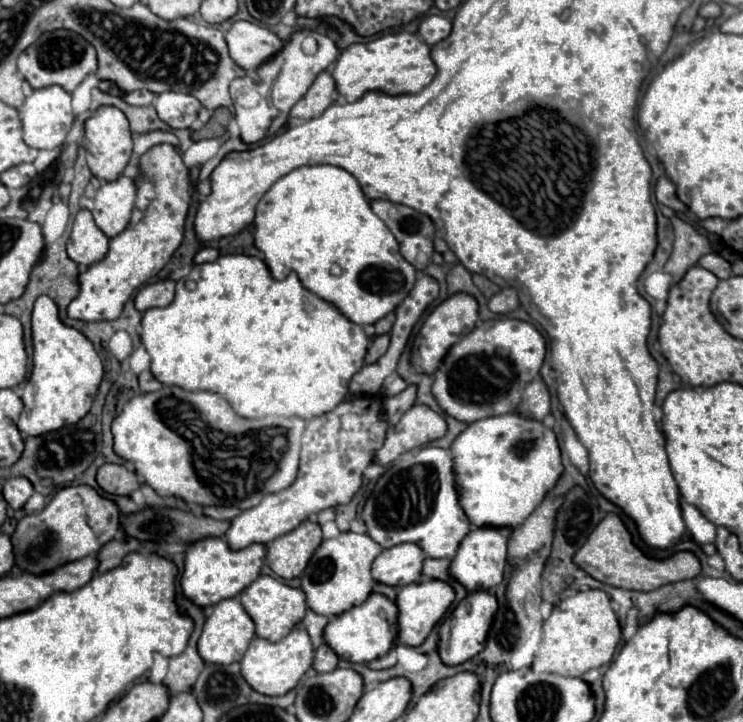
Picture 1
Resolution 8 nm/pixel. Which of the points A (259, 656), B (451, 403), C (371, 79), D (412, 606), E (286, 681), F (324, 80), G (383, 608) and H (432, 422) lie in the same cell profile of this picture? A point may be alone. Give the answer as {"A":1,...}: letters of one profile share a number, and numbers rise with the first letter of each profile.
{"A":1,"B":2,"C":3,"D":4,"E":1,"F":5,"G":6,"H":7}

